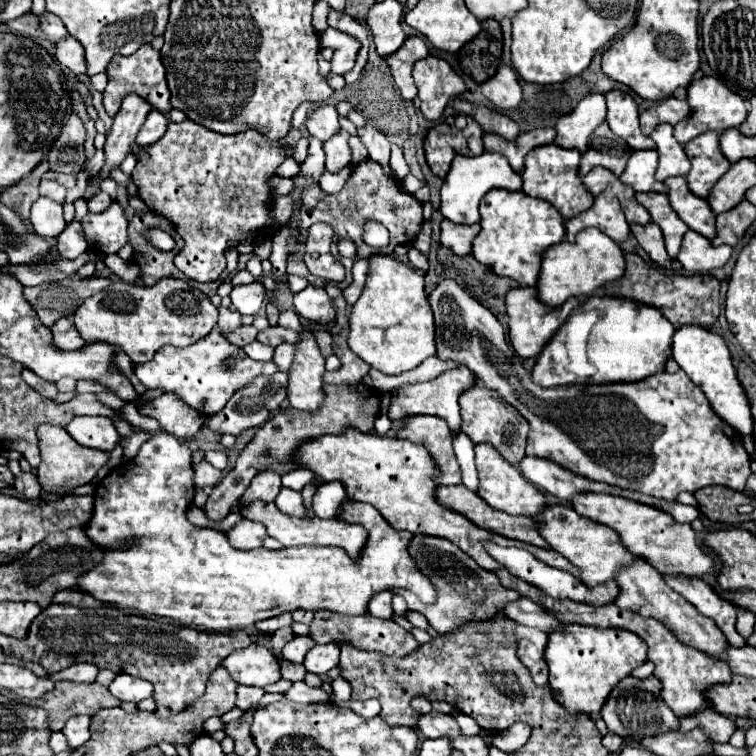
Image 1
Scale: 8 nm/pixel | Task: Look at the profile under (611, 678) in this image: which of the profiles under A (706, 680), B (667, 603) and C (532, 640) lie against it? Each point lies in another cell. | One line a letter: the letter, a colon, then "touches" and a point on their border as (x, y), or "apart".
A: touches (614, 627)
B: apart
C: touches (546, 660)

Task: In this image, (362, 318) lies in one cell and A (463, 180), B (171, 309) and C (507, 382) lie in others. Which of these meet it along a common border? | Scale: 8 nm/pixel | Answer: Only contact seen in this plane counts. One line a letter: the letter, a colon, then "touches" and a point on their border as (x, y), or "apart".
A: apart
B: apart
C: touches (434, 324)

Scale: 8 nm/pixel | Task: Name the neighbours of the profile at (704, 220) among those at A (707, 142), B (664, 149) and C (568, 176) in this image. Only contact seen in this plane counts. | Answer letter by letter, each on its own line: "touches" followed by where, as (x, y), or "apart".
A: touches (691, 191)
B: touches (674, 175)
C: apart

